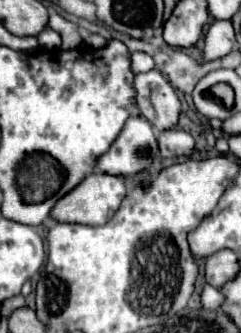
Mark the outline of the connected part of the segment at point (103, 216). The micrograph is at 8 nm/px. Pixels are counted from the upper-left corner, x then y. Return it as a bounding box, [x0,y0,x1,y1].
[50,173,130,225]

